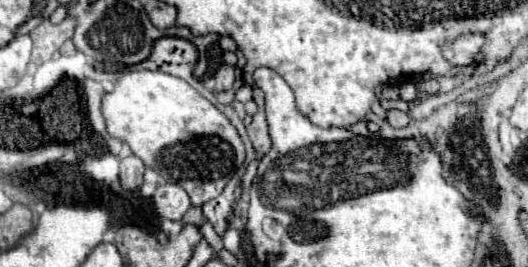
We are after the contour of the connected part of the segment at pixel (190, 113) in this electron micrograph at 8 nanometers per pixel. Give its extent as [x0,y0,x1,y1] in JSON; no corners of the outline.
[103,72,245,206]

